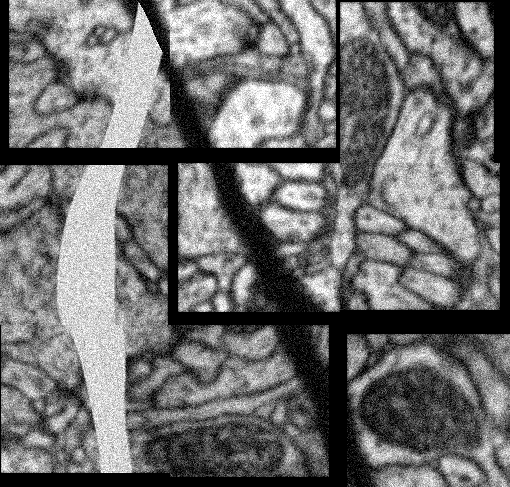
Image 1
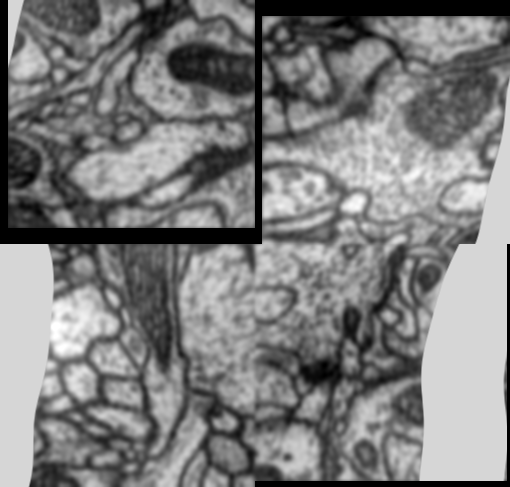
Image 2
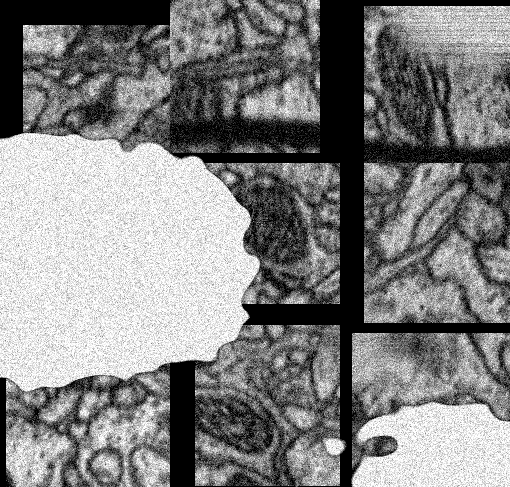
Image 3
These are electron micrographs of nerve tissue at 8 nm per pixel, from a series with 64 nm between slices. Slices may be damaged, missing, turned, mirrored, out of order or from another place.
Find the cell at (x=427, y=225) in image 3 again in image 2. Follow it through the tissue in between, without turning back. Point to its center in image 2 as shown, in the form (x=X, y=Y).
(x=195, y=472)

